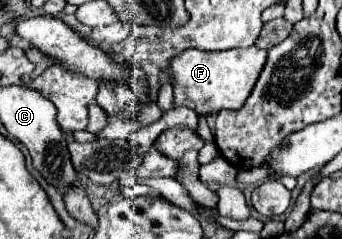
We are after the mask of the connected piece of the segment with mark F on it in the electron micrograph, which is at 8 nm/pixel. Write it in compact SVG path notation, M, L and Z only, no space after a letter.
M256 46L252 48L236 48L226 52L200 52L186 50L178 58L172 60L174 70L174 106L188 106L198 114L212 114L220 110L240 110L250 90L254 90L254 82L258 82L258 74L266 64L266 50Z

